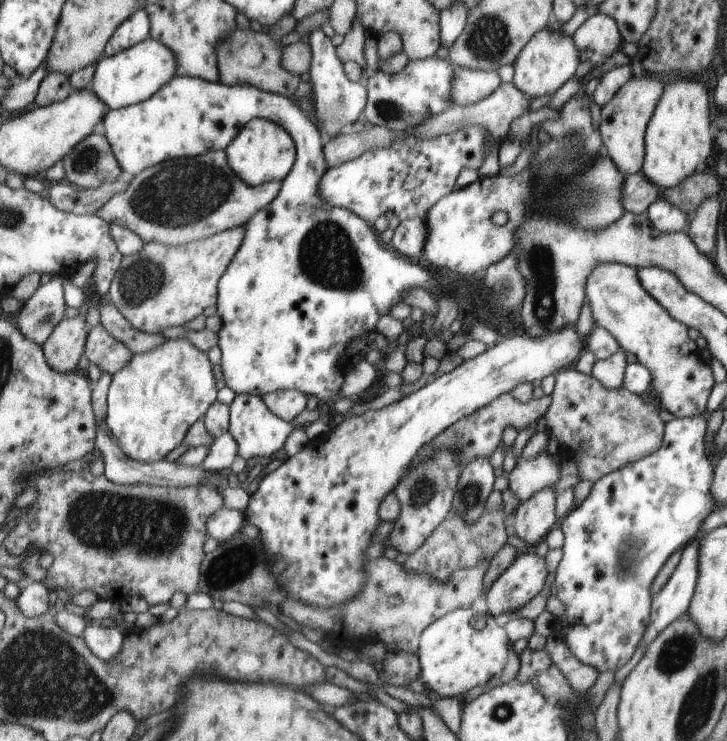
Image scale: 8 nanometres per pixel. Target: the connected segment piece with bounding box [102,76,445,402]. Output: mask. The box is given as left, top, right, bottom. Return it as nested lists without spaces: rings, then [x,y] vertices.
[[[176,76],[165,87],[162,87],[156,95],[151,96],[148,100],[135,104],[129,107],[122,107],[119,109],[112,109],[106,113],[106,118],[102,120],[104,124],[104,132],[106,140],[110,142],[110,148],[114,150],[114,156],[117,157],[118,164],[121,165],[122,170],[127,173],[128,177],[135,177],[140,172],[145,171],[147,168],[158,166],[160,163],[168,162],[168,160],[176,160],[193,156],[205,155],[206,152],[223,150],[228,148],[228,145],[236,136],[238,132],[242,130],[243,126],[248,124],[249,120],[253,118],[271,120],[276,122],[285,128],[295,144],[296,158],[292,170],[288,173],[288,176],[282,181],[282,188],[278,193],[278,196],[268,204],[259,210],[246,222],[244,226],[244,240],[238,248],[238,252],[234,255],[234,258],[230,261],[228,268],[224,271],[224,274],[220,277],[217,284],[217,314],[222,319],[222,326],[217,334],[219,336],[217,346],[220,347],[221,364],[219,372],[224,377],[226,387],[231,388],[237,395],[238,394],[252,394],[261,396],[274,392],[275,390],[284,389],[296,389],[303,392],[307,397],[314,396],[320,402],[329,402],[339,396],[340,388],[342,388],[342,382],[344,382],[345,372],[342,369],[340,360],[346,356],[348,352],[348,346],[352,344],[352,340],[368,334],[368,332],[375,331],[374,326],[378,324],[378,320],[382,318],[382,314],[389,314],[392,310],[392,306],[400,304],[404,300],[404,294],[410,290],[410,288],[422,288],[422,290],[428,290],[428,292],[436,292],[436,290],[445,290],[436,276],[436,269],[430,270],[429,267],[422,266],[418,261],[414,262],[405,256],[400,255],[396,251],[392,250],[390,246],[385,246],[379,239],[379,235],[375,231],[375,227],[371,226],[363,218],[360,218],[354,212],[346,210],[346,208],[338,208],[338,206],[330,206],[326,200],[322,200],[318,196],[318,182],[322,180],[322,176],[326,174],[328,170],[328,164],[326,164],[326,158],[324,158],[324,146],[320,139],[320,132],[317,125],[312,119],[309,119],[305,112],[300,110],[291,99],[260,90],[259,88],[252,87],[246,83],[240,83],[235,85],[225,85],[220,80],[218,82],[210,82],[202,80],[202,78],[195,78],[190,76]]]

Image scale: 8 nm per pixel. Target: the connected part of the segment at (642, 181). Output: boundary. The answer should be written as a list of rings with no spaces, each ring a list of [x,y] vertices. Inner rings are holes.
[[[642,172],[627,174],[622,188],[622,206],[626,213],[641,215],[660,198],[662,190],[652,183]]]

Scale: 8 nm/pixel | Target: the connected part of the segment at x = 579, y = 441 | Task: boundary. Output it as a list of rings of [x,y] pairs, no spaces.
[[[563,370],[557,374],[551,397],[551,406],[543,415],[546,419],[547,431],[560,442],[561,455],[576,460],[580,480],[595,483],[603,476],[616,472],[627,464],[658,452],[663,443],[665,422],[660,419],[661,407],[646,402],[640,395],[630,392],[624,386],[618,390],[608,390],[590,374],[577,371],[567,373]]]

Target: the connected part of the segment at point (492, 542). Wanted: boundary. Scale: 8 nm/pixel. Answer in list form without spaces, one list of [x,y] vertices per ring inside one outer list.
[[[493,490],[486,498],[482,516],[474,524],[466,524],[460,518],[447,516],[422,546],[408,555],[405,562],[406,572],[426,574],[438,582],[446,582],[452,576],[452,572],[458,568],[472,568],[478,564],[478,560],[480,562],[491,560],[508,540],[504,520],[506,514],[504,514],[502,493]]]

